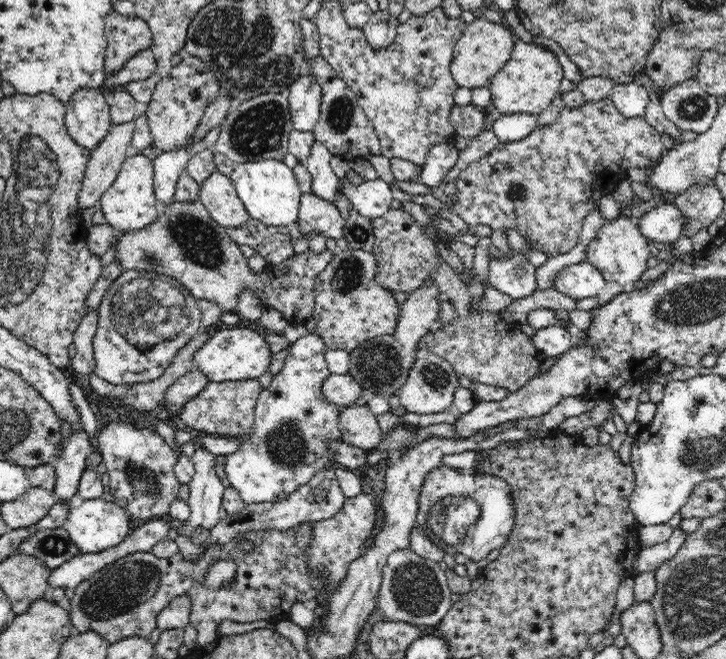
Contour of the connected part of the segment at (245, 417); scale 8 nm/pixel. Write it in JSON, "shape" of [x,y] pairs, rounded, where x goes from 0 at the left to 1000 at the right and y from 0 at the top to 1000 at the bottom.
{"shape":[[[355,572],[314,580],[288,580],[270,604],[264,604],[248,636],[258,651],[282,656],[284,660],[331,665],[343,657],[350,643],[351,616],[361,595]]]}

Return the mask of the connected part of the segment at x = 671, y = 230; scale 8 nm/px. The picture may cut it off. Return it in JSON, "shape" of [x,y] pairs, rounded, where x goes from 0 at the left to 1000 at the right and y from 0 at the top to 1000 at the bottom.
{"shape":[[[913,307],[897,316],[877,335],[893,366],[905,364],[921,370],[944,358],[946,329],[928,307]]]}

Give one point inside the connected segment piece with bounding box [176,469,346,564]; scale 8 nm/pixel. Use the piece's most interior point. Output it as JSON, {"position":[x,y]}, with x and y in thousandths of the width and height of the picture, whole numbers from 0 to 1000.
{"position":[442,756]}

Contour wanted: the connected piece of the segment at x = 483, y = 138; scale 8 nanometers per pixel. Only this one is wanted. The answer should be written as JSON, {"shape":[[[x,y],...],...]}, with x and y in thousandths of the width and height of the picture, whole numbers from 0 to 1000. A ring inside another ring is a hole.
{"shape":[[[667,197],[658,206],[645,211],[645,222],[640,228],[632,231],[628,249],[614,264],[610,278],[616,275],[625,276],[645,252],[671,237],[680,225],[686,223],[686,219],[687,212],[680,200],[672,197]]]}

